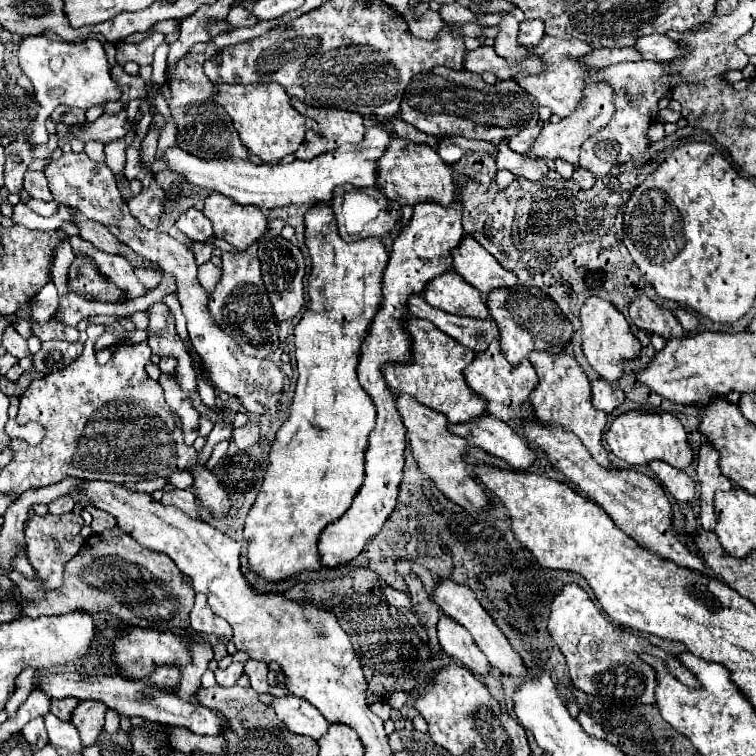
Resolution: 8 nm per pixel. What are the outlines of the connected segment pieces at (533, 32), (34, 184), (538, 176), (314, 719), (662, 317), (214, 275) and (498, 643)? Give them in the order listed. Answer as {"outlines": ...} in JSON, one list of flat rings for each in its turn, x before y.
{"outlines":[[[529,19,529,21,523,21,521,23,521,31,519,31,519,41,523,45,537,45,543,37,543,21,537,21,537,19]],[[27,171,27,173,25,173,25,181,23,181,23,189,25,189,33,199,53,201,43,171]],[[505,139,499,143,499,155,497,155,497,169,507,169,515,175,521,175,529,181,541,181,543,177,547,177,549,169,545,165,545,161,531,161,525,155,519,155,515,151,511,151,509,147,505,147]],[[295,695,275,697,271,707,275,709,277,717,285,721,287,729,297,735,321,739,329,729,329,723,325,721,325,717,321,717,321,713,301,697,295,697]],[[637,295,633,299,633,303,629,307,629,315,631,315,633,323,647,333,655,333,665,339,685,335,681,323,673,315,673,311,659,307,655,301,651,301,645,295]],[[207,261,207,263,203,263,203,265,199,267,199,283,205,287,207,293,211,293,211,291,215,289,219,277,221,277,221,269,215,267,213,263]],[[441,579,441,581,435,585,433,601,441,607,443,615,447,615,447,617,453,619,455,623,463,625,463,627,473,635,475,645,485,653,485,657,487,657,487,661,489,661,489,665,491,665,493,669,499,669,503,675,517,675,517,677,527,675,527,669,523,667,521,657,513,651,513,647,509,645,507,637,497,629,497,625,493,623,493,619,491,619,489,613,481,607,481,603,477,601,475,593,473,593,469,587,457,585,455,581,449,581,449,579]]]}

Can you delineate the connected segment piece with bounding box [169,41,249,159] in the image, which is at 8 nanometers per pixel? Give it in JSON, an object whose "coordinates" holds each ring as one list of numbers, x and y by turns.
{"coordinates":[[211,41,197,43,193,45,193,49,189,49,189,53,185,53,185,57,181,57,181,61,177,61,173,77,169,77,169,89,171,89,169,109,179,129,177,145,201,159,221,159,221,157,247,159,249,151,241,145,239,135,231,123,231,117,227,115,223,105,215,101,215,87,203,73,203,63,215,57,217,53,221,53,221,49]]}

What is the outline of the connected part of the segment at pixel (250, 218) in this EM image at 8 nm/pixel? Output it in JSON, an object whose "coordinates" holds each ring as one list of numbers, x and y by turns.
{"coordinates":[[209,193,203,213,213,223,215,237,225,239,239,251,257,243,257,239,267,231,267,217,261,209,239,205,221,193]]}

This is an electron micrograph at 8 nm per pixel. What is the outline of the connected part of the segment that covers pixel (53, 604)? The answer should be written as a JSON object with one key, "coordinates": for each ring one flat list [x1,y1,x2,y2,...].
{"coordinates":[[107,529,107,539,93,535,85,541,85,547,67,563,63,585,55,591,41,589,41,583,21,577,21,573,6,573,17,583,21,591,23,613,29,617,61,615,71,611,85,613,109,613,145,629,169,631,173,627,189,627,189,613,193,609,195,591,183,581,177,565,157,551,137,545,123,529]]}

